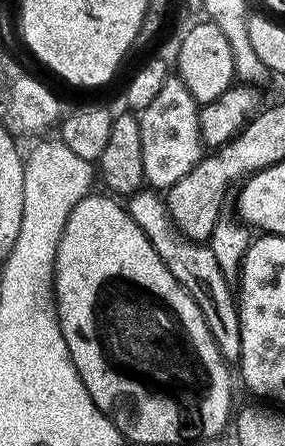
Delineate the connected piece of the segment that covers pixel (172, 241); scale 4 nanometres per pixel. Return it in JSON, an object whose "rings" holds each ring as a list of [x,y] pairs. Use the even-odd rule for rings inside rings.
{"rings":[[[140,190],[132,192],[126,197],[127,213],[137,222],[137,226],[149,238],[149,242],[157,250],[161,262],[181,282],[181,286],[193,298],[197,310],[201,310],[201,318],[205,318],[205,326],[209,326],[209,334],[217,342],[217,346],[224,360],[238,361],[241,354],[241,326],[239,325],[239,305],[233,293],[233,284],[226,280],[221,272],[213,250],[206,243],[198,240],[189,240],[180,232],[170,216],[167,214],[167,205],[164,197],[155,190]]]}

